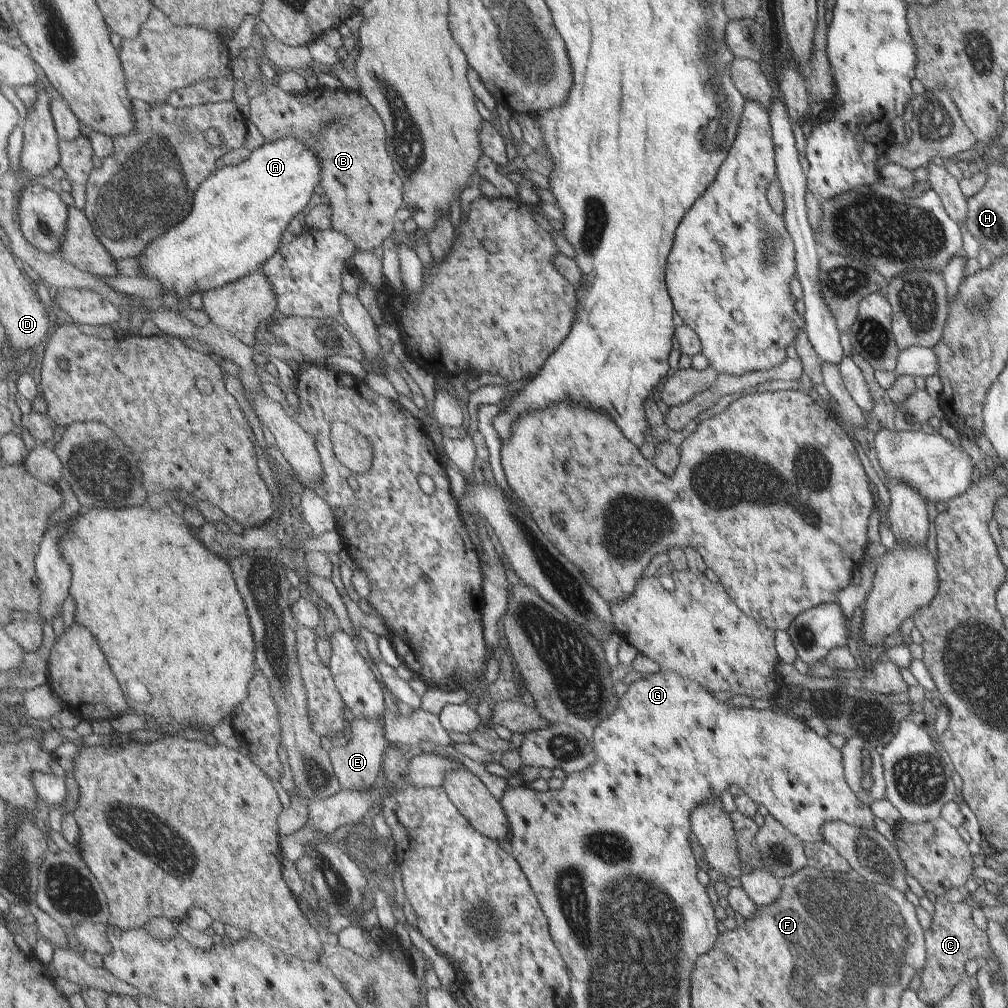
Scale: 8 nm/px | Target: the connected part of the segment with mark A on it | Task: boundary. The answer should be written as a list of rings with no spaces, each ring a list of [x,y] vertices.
[[[294,135],[272,143],[265,140],[262,147],[251,151],[247,160],[234,167],[224,166],[201,184],[188,215],[181,222],[175,223],[175,226],[167,227],[150,242],[149,249],[137,257],[144,275],[158,282],[162,294],[174,294],[178,299],[178,307],[183,309],[195,292],[203,293],[204,296],[207,291],[253,274],[279,252],[283,231],[299,212],[307,208],[315,188],[321,182],[322,159],[306,143]]]

